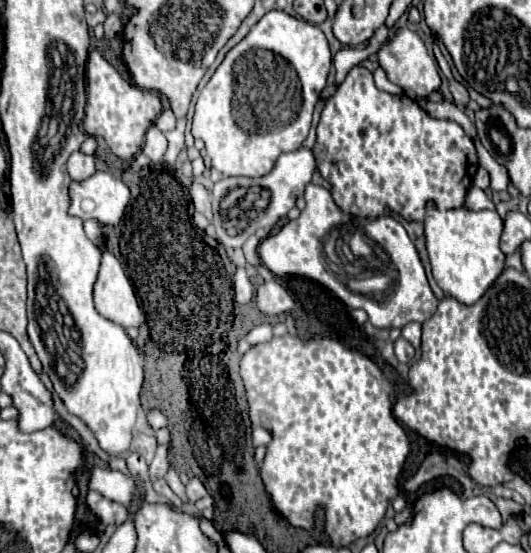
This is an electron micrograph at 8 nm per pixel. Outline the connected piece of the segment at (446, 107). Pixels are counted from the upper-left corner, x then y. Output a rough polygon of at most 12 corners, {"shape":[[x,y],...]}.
{"shape":[[428,102],[424,110],[434,118],[458,122],[476,138],[472,120],[454,102]]}

